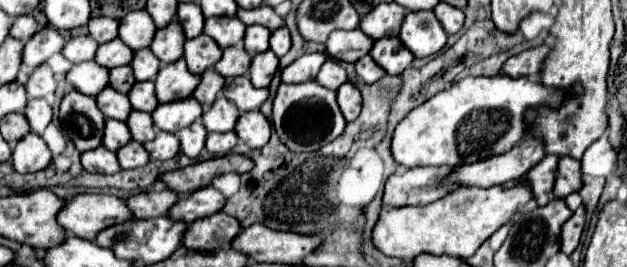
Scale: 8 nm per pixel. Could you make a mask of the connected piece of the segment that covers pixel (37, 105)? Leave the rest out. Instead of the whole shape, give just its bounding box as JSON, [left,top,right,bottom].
[24,100,52,134]

